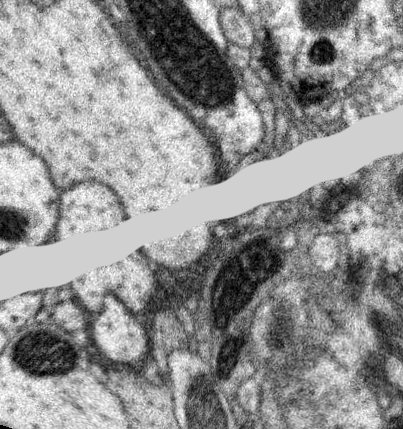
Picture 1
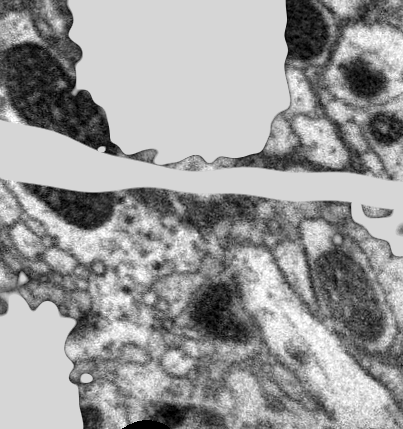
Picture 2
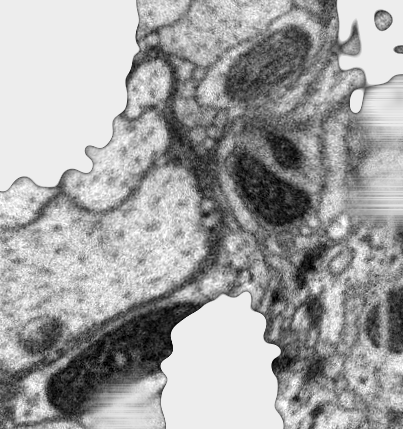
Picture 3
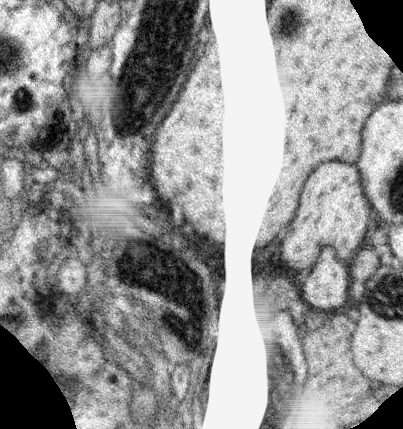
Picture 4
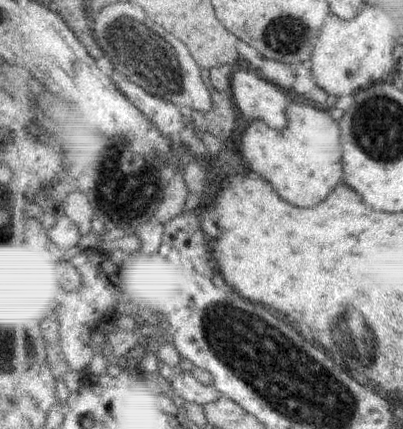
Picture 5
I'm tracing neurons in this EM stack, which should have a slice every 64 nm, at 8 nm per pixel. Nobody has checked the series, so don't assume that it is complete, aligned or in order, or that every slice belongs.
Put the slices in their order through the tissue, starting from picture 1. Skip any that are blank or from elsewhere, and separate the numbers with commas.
1, 4, 3, 5, 2

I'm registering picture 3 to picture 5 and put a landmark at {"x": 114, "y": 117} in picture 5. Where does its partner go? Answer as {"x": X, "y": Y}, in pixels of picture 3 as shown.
{"x": 293, "y": 127}

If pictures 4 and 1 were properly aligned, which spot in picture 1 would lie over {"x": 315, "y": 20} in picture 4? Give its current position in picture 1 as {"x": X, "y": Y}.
{"x": 55, "y": 30}

